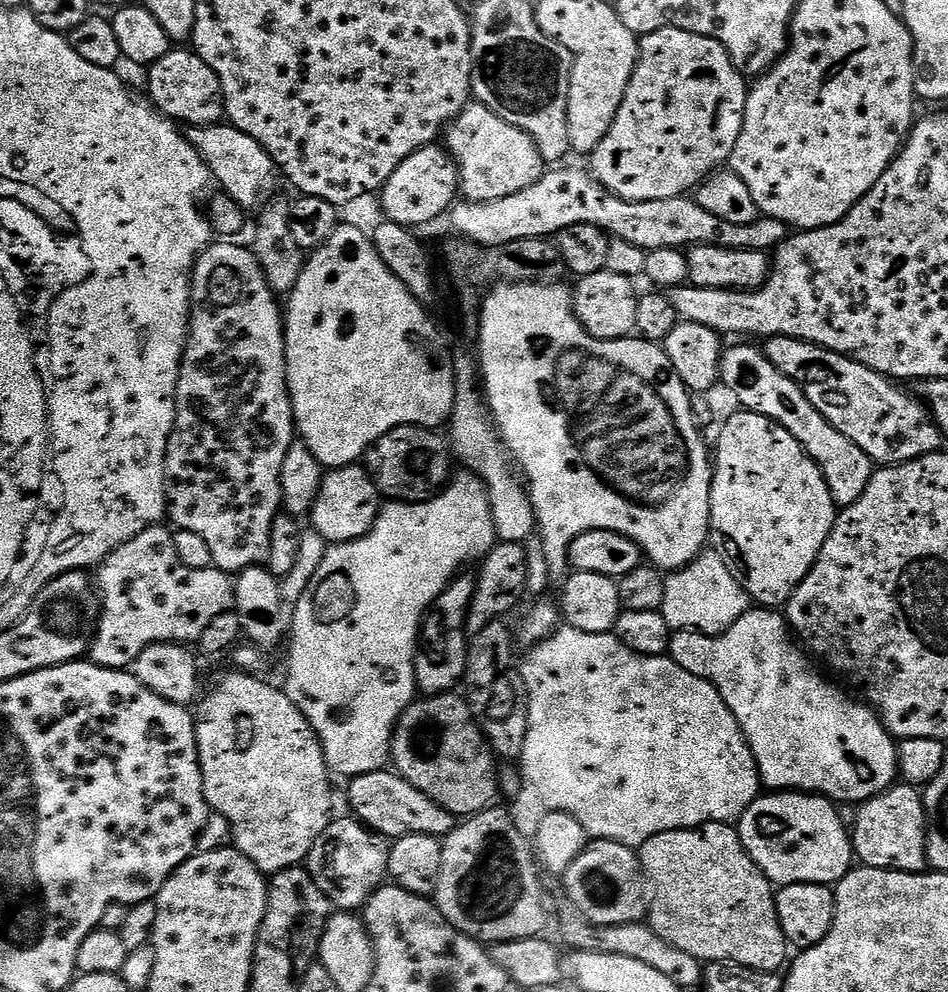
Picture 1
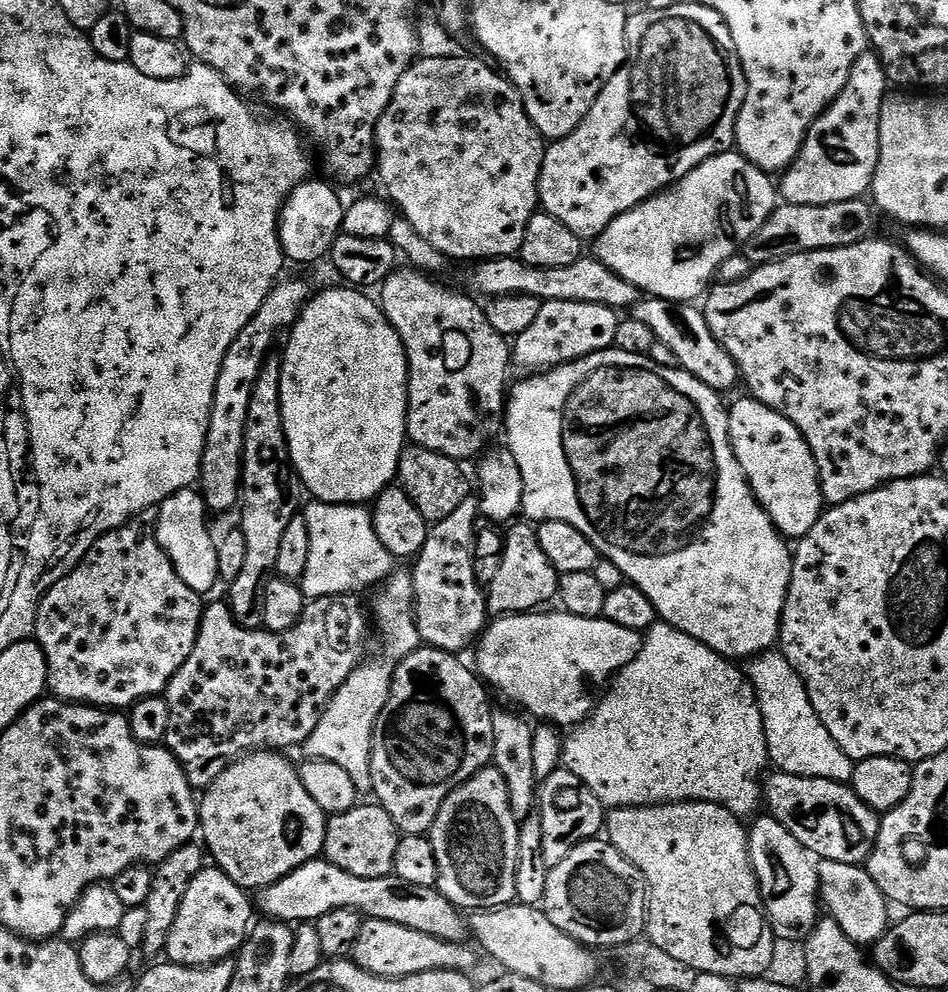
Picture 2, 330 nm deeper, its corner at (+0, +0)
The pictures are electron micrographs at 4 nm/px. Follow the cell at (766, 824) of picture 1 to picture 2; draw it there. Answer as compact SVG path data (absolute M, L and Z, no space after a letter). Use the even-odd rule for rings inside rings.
M820 860L818 871L820 898L827 915L836 920L838 926L842 926L846 938L853 940L857 946L875 945L890 927L890 919L888 920L890 901L882 894L882 890L878 890L878 885L874 878L870 878L867 867Z

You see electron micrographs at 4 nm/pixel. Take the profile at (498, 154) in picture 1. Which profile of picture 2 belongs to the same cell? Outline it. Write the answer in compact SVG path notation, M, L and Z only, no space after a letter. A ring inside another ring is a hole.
M428 56L425 60L423 58L413 60L406 74L398 78L398 86L394 90L392 101L386 106L376 127L378 176L380 172L380 180L388 191L387 199L395 205L399 215L408 220L410 226L414 226L414 230L418 230L418 234L422 234L422 238L426 238L426 242L430 242L430 246L434 246L434 250L438 250L449 261L483 262L515 257L524 241L526 226L532 215L537 212L540 203L540 175L546 141L534 126L534 122L530 122L520 91L512 85L512 81L507 76L497 71L491 63L488 64L483 64L472 56Z

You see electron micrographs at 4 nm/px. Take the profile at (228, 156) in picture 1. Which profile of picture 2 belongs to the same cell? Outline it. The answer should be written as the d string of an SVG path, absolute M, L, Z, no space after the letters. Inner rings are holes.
M309 178L304 183L291 192L284 207L280 210L280 245L284 251L285 257L289 261L292 260L296 264L312 264L315 260L320 260L329 255L332 250L332 244L336 241L336 237L341 235L344 226L344 209L345 201L340 201L340 196L327 184L324 180L315 180Z

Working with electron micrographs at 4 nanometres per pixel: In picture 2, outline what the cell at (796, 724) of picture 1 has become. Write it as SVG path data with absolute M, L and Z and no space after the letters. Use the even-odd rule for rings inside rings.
M552 610L519 612L516 616L493 619L475 645L474 668L485 685L493 693L501 692L512 703L509 705L523 710L529 717L537 716L537 721L561 730L572 730L592 713L594 704L588 701L588 687L591 684L607 685L616 673L634 662L644 647L644 637L634 630L626 630L626 626L614 626L614 622L603 618L578 618L563 610L548 611Z

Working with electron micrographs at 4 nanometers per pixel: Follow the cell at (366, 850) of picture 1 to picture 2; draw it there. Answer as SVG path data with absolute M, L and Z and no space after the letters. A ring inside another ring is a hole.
M357 803L356 807L337 816L328 816L328 829L324 839L323 859L329 860L338 870L354 874L354 878L382 878L393 875L394 853L398 851L401 833L394 826L390 814L379 803Z

